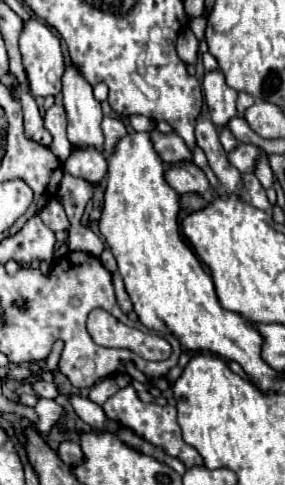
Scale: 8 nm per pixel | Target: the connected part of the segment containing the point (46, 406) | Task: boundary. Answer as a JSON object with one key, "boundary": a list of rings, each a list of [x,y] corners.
{"boundary":[[[39,397],[37,405],[35,405],[35,413],[39,417],[38,427],[40,431],[49,431],[55,425],[55,421],[63,415],[63,409],[55,401]]]}

